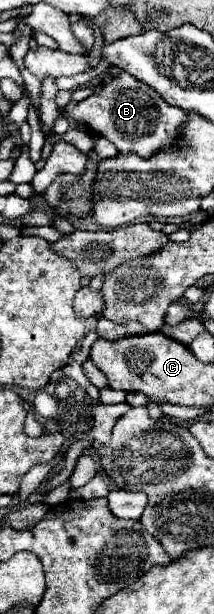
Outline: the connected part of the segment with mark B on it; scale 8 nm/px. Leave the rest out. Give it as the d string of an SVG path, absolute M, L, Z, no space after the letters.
M125 71L113 77L107 85L101 87L101 91L93 93L91 97L83 101L69 101L65 111L75 123L85 125L93 135L101 135L111 141L119 149L119 153L133 153L145 159L149 159L159 149L177 145L187 121L185 111L167 105L161 95L157 95L157 91L133 79Z

